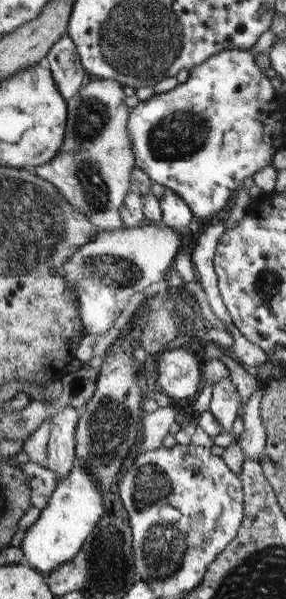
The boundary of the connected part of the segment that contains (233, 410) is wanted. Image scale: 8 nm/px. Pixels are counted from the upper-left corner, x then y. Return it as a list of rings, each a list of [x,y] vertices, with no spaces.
[[[231,378],[221,379],[213,385],[209,411],[221,425],[221,432],[232,432],[240,406],[241,397]]]

